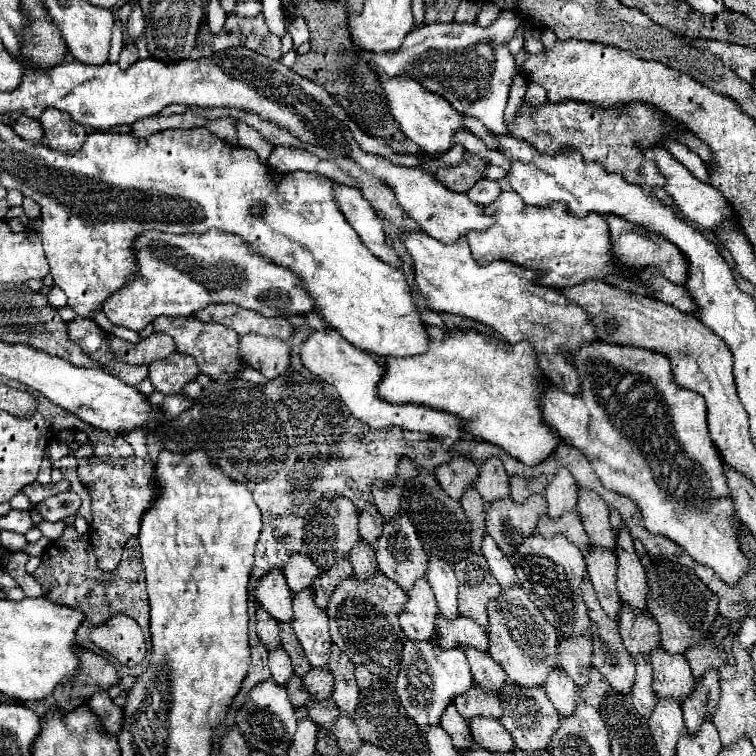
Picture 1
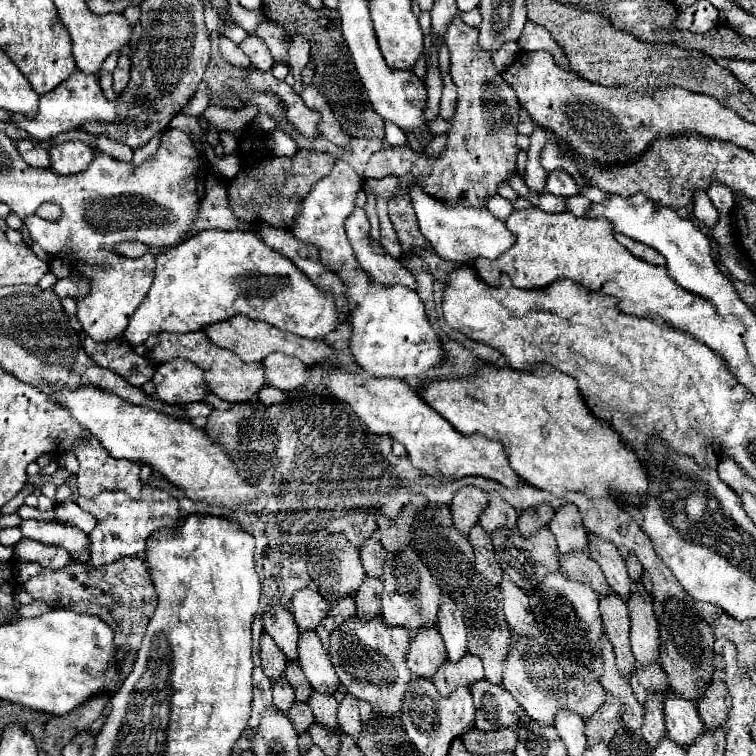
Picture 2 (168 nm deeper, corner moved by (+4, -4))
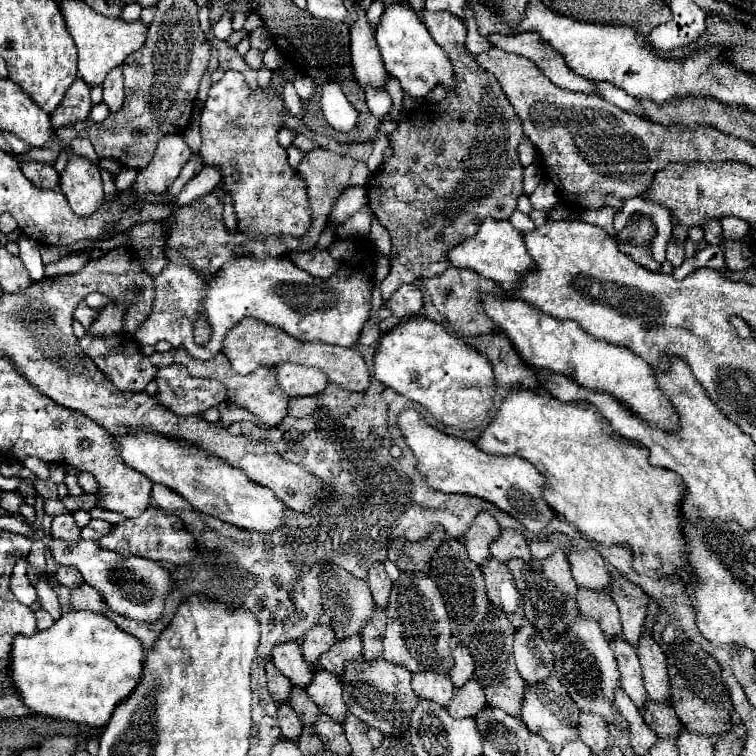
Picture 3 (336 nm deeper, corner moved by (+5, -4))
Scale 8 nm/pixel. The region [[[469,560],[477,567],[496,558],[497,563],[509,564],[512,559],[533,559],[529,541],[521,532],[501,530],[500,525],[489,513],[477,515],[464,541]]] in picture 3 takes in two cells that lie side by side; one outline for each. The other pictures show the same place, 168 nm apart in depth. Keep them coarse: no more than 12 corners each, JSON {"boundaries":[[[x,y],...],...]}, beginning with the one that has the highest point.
{"boundaries":[[[489,513],[477,515],[464,541],[469,560],[483,568],[501,534]],[[501,530],[491,545],[497,563],[533,559],[521,532]]]}

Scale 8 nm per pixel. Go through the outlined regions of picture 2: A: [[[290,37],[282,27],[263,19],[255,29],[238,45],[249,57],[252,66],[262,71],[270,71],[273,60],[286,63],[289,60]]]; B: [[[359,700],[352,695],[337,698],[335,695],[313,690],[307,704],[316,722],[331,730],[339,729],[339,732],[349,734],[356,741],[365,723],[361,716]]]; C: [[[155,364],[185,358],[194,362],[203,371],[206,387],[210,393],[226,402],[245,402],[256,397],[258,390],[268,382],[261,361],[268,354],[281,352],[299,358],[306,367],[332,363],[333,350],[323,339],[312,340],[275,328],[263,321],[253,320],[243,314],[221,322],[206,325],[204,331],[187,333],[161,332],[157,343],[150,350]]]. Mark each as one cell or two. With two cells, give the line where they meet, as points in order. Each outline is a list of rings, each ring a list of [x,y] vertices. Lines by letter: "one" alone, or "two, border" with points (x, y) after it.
A: two, border (253, 34), (264, 41), (273, 59)
B: two, border (339, 698), (336, 711), (337, 726), (339, 728)
C: two, border (204, 331), (216, 345), (230, 349), (243, 361), (258, 361), (260, 363)

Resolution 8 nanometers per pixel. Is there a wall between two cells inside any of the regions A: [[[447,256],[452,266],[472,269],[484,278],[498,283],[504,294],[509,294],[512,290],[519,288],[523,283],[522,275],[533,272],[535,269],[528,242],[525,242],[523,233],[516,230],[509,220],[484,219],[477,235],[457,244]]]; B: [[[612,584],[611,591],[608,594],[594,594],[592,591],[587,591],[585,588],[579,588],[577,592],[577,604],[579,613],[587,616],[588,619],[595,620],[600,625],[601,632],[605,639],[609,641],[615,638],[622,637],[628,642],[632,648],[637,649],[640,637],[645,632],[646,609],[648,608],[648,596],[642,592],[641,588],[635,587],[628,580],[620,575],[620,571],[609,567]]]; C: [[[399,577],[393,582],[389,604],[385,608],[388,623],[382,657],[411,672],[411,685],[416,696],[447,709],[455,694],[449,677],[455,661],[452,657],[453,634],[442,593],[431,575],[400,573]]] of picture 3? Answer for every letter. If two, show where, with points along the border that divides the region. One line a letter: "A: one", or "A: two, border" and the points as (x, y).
A: one
B: two, border (609, 594), (619, 613), (622, 636)
C: two, border (412, 675), (416, 671), (435, 671), (448, 675)

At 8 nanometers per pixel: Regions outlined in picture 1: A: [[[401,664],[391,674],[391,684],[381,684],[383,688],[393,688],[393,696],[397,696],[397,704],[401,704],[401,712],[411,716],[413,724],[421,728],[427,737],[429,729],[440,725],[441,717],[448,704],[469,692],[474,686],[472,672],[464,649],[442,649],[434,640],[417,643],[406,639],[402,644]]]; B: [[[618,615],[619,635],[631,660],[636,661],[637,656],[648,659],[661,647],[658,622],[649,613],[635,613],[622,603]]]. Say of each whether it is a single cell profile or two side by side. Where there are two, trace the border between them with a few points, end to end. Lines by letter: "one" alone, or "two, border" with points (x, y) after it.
A: one
B: one

